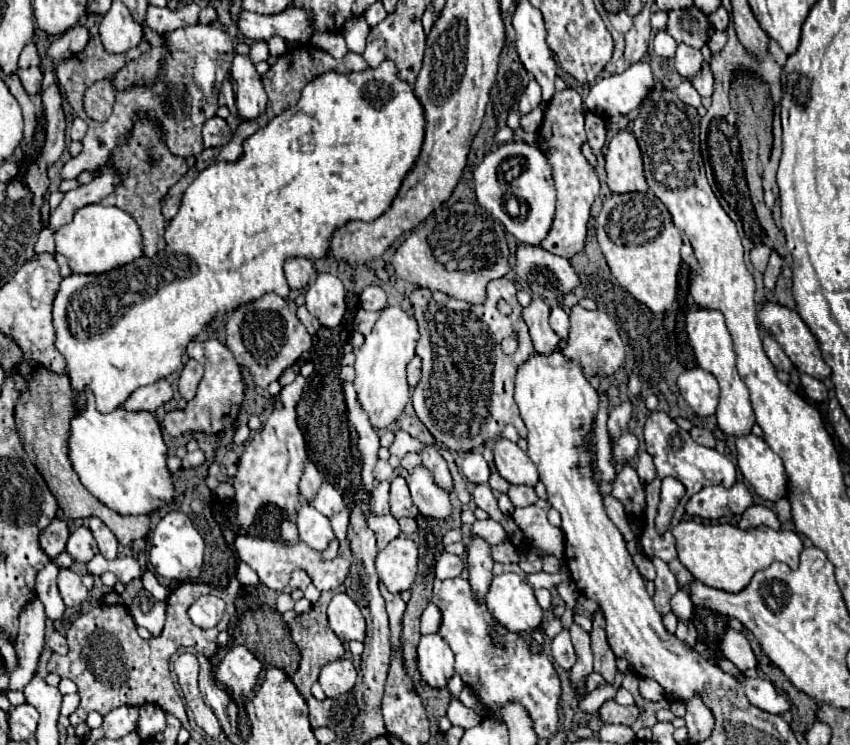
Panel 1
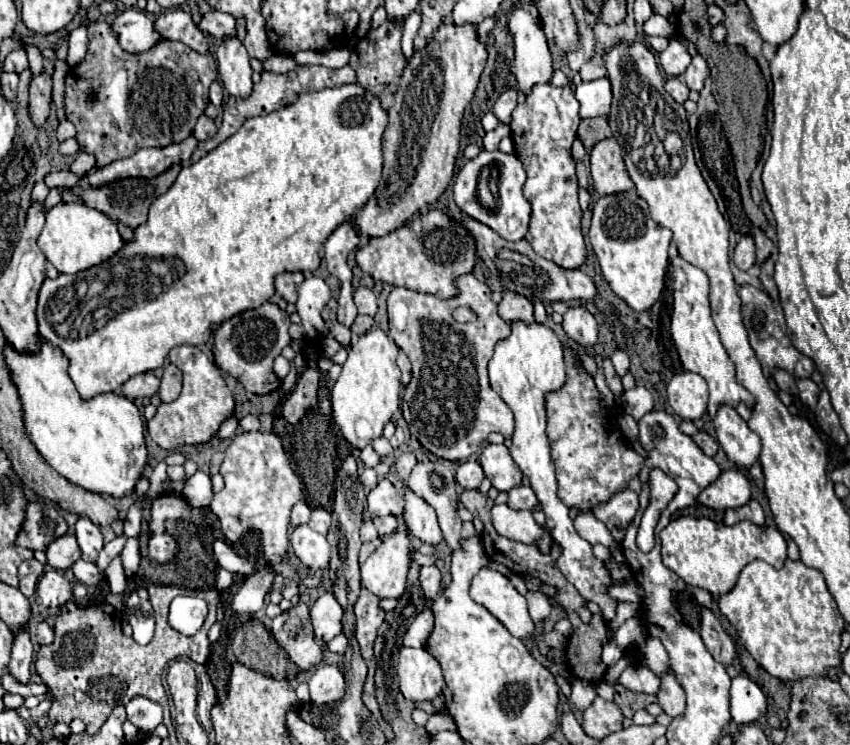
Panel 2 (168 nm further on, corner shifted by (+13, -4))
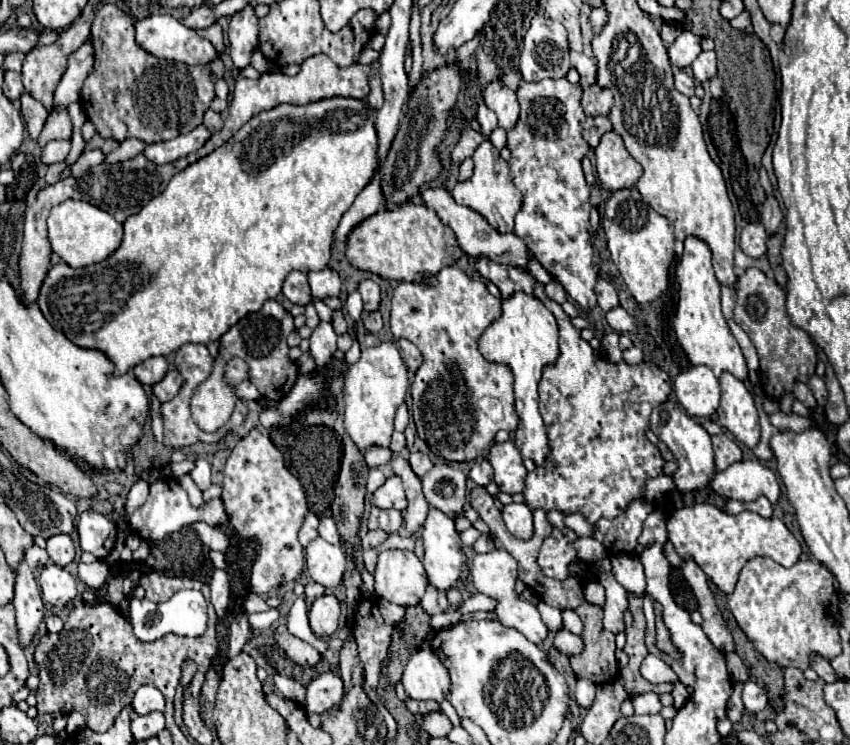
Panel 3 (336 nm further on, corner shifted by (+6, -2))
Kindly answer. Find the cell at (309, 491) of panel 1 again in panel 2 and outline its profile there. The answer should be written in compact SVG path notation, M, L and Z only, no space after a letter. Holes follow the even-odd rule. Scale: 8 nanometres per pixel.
M305 499L297 501L297 503L293 505L293 509L291 509L291 525L295 527L295 525L299 525L299 523L307 523L307 521L309 521L309 513L311 513L311 509L309 509L307 501L305 501Z

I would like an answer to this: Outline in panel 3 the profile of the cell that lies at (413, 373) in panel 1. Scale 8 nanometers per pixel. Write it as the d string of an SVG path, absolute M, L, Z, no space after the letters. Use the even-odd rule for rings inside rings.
M400 339L400 341L398 341L398 349L400 349L400 355L402 355L404 363L406 363L408 369L414 373L414 371L420 367L420 363L422 363L420 351L418 351L408 339Z

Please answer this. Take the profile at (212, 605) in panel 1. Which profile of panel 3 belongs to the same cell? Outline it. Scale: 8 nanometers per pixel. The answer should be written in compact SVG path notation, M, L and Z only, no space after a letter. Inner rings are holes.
M182 589L172 595L172 599L164 603L154 603L148 599L132 599L130 601L130 625L134 629L134 635L144 641L156 641L168 633L174 635L188 635L188 637L200 637L206 631L206 601L200 591L192 589Z

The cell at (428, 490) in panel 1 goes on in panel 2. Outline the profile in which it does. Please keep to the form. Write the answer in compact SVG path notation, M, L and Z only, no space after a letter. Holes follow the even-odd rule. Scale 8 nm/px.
M409 487L405 489L403 519L405 519L409 533L413 533L423 543L437 545L443 539L443 533L441 533L439 523L437 523L435 509L427 501L417 497Z

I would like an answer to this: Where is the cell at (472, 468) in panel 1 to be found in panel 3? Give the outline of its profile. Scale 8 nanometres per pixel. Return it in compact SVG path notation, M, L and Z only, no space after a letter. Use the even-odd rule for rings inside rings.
M478 457L474 461L474 467L470 471L470 479L476 483L476 485L482 485L486 487L492 479L494 479L494 471L492 471L492 465L486 457Z

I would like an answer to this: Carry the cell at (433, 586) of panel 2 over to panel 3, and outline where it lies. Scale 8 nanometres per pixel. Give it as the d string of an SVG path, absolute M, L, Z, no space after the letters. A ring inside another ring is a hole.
M428 585L428 589L426 589L426 595L424 595L424 599L420 601L420 605L422 605L422 609L424 609L430 617L436 615L436 613L448 611L448 599L446 599L446 595L444 595L444 593L438 593L438 589L430 589L430 585Z

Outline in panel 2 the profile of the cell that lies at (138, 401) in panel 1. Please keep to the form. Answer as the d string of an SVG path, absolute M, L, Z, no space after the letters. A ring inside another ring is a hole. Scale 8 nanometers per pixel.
M141 373L131 377L117 393L123 395L125 399L139 399L139 397L153 397L159 389L159 379L155 377L155 373Z

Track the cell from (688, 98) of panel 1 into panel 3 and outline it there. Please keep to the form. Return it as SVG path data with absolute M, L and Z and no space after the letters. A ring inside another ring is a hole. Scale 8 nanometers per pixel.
M674 69L674 81L676 81L676 89L680 93L684 93L686 97L694 95L694 79L684 69Z

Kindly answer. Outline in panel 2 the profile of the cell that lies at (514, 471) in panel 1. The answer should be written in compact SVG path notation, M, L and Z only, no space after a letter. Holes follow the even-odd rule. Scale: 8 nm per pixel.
M487 445L479 457L481 467L495 489L509 491L517 485L521 485L523 473L515 465L515 461L509 455L509 449L505 445Z

